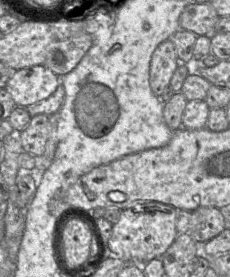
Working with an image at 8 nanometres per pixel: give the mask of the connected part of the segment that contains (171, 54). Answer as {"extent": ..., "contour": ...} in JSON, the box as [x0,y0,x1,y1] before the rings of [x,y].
{"extent":[149,39,179,96],"contour":[[[168,39],[160,43],[154,50],[149,69],[149,82],[153,93],[161,96],[169,86],[174,71],[179,65],[173,42]]]}

